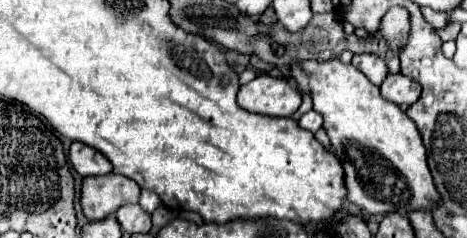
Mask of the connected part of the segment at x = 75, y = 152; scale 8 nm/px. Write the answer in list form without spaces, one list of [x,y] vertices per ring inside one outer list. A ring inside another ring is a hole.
[[[72,142],[68,156],[70,156],[74,170],[80,176],[98,176],[98,174],[112,172],[110,160],[102,152],[94,150],[92,146],[86,146],[82,142]]]

